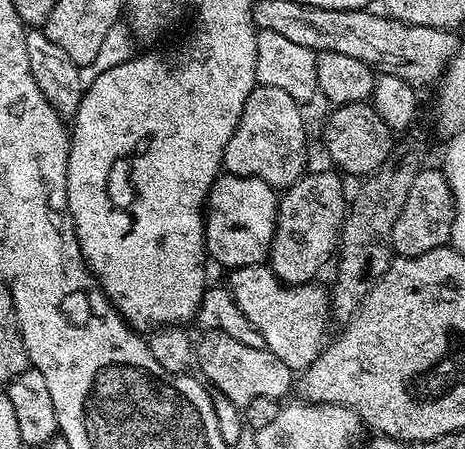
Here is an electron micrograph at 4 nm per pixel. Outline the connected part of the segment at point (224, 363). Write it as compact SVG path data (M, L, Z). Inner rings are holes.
M218 330L208 331L200 336L202 338L197 338L195 342L195 366L196 369L201 369L200 377L216 393L227 396L227 400L234 402L237 407L243 408L251 404L251 400L258 396L281 400L288 390L294 389L295 371L287 368L287 364L283 364L283 360L279 360L279 356L271 351L239 344L239 340L231 340L231 336Z

